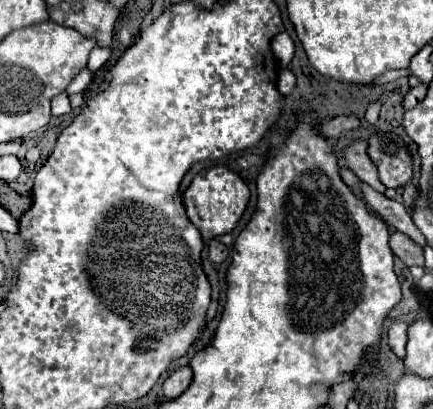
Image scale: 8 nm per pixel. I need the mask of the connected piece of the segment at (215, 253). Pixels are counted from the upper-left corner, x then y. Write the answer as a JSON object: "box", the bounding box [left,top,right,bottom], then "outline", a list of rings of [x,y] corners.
{"box":[209,239,229,263],"outline":[[[211,239],[209,241],[209,259],[213,263],[223,263],[229,255],[229,249],[219,241],[219,239]]]}

